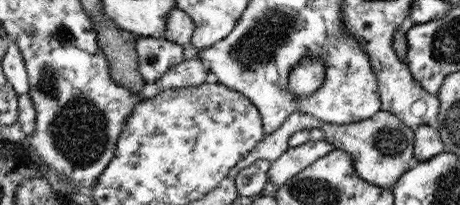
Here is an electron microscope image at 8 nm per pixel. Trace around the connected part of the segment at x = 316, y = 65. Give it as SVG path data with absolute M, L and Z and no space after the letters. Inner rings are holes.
M316 56L303 58L302 61L293 68L288 76L287 92L296 101L301 100L301 96L309 96L325 80L325 66L322 60Z

